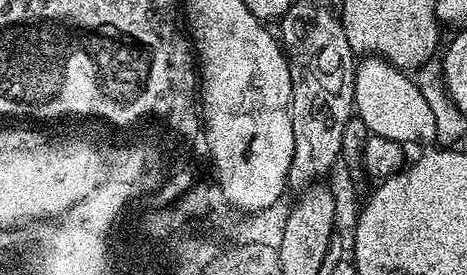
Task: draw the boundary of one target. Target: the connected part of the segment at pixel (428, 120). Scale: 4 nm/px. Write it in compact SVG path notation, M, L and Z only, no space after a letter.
M368 55L359 60L355 66L354 75L354 108L357 118L364 121L369 134L380 137L387 137L388 140L396 141L403 145L424 145L431 146L437 142L436 139L436 117L429 108L428 101L420 92L417 82L405 70L399 69L387 62L381 56Z

